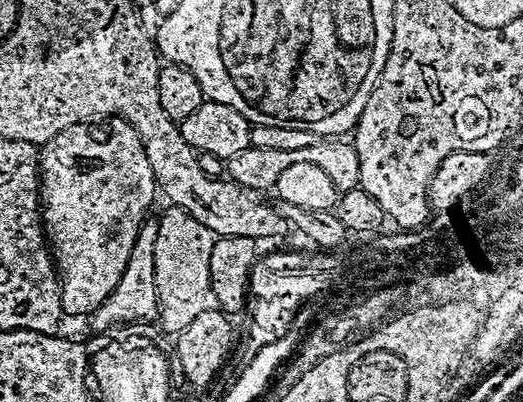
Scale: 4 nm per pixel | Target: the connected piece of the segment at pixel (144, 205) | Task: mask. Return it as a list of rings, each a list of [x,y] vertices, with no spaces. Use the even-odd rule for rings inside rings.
[[[116,117],[73,123],[40,148],[39,179],[43,230],[59,276],[62,312],[66,316],[89,317],[115,289],[127,257],[131,257],[131,245],[135,245],[141,224],[150,214],[153,194],[156,196],[159,191],[143,141],[139,141],[139,133],[135,133],[130,123]]]

